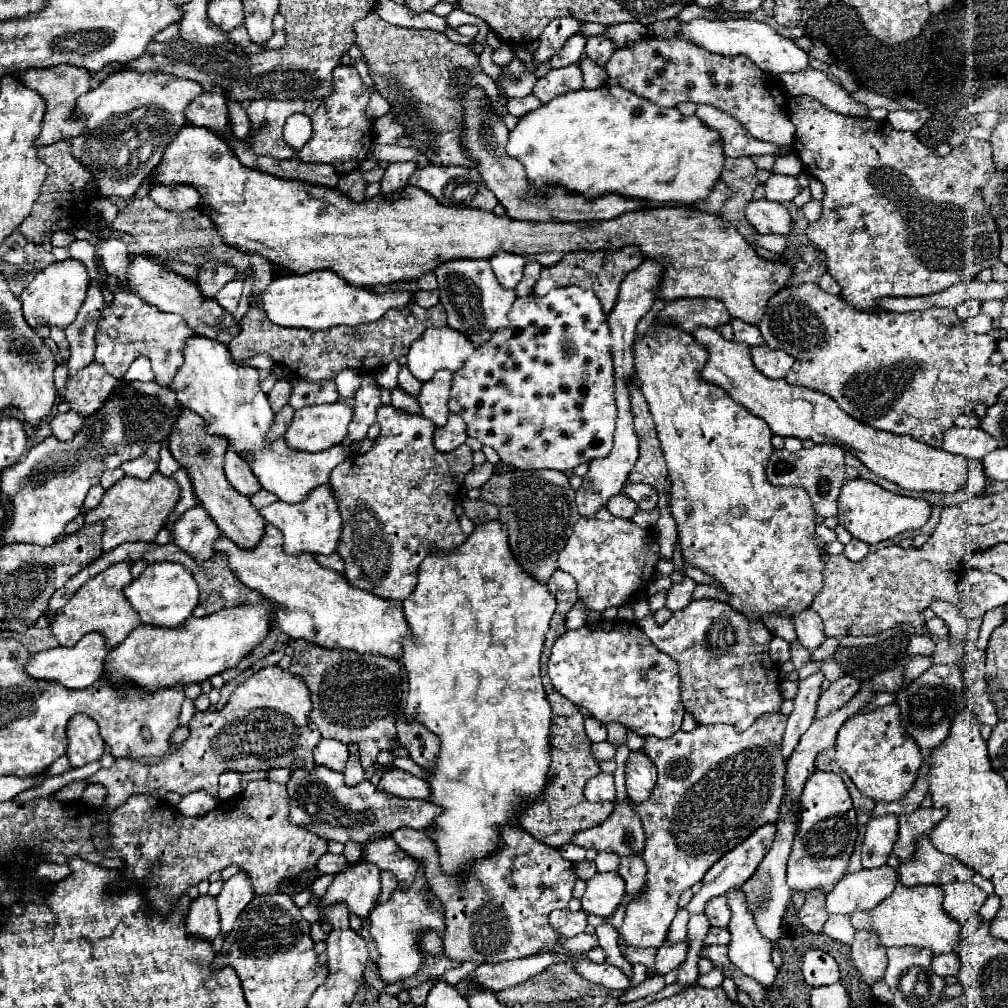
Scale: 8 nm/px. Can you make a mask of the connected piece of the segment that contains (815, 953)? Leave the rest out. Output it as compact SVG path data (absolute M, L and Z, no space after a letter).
M810 949L804 953L802 975L810 987L832 985L840 979L840 971L838 971L836 961L820 949Z

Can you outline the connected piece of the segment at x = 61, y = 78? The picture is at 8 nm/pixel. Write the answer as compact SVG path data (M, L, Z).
M60 65L60 67L48 67L48 69L28 69L28 71L22 71L18 77L20 81L24 81L28 89L34 89L36 93L40 93L48 103L42 131L36 139L36 145L48 145L58 139L72 139L84 131L84 121L74 119L76 99L90 91L90 81L92 81L92 75L84 67Z

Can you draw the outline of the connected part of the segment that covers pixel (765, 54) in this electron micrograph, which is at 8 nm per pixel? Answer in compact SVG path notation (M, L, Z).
M670 19L670 21L658 21L652 23L648 27L648 33L652 37L684 37L690 39L694 43L698 43L700 47L718 53L718 55L746 55L750 57L764 73L768 75L782 75L782 73L800 73L806 71L806 67L810 67L810 59L808 53L800 47L796 47L796 43L792 39L782 37L780 33L776 33L772 27L768 27L766 23L760 21L752 21L752 19L728 19L728 21L708 21L708 19L694 19L690 23L680 23L678 19Z

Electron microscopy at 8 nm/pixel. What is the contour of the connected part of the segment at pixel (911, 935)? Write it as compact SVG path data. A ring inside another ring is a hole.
M898 883L892 895L882 899L874 909L856 911L850 917L854 929L876 931L880 943L886 947L922 947L934 955L942 955L956 951L960 945L960 923L944 911L940 887L904 887Z

